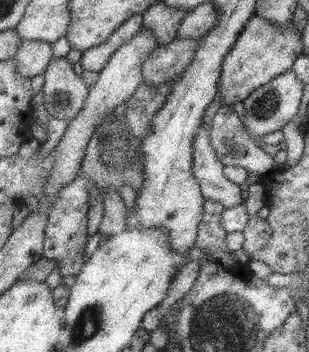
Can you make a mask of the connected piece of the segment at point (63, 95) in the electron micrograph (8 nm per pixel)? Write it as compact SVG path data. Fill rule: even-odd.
M66 57L51 60L43 75L42 91L47 115L53 115L55 119L72 120L87 97L87 85L73 71Z

